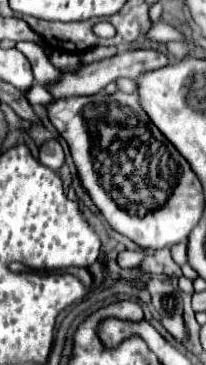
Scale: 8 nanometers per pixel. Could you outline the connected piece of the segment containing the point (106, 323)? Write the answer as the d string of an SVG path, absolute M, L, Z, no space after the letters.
M106 318L98 324L98 338L108 348L116 348L120 342L132 338L132 322L120 318Z

